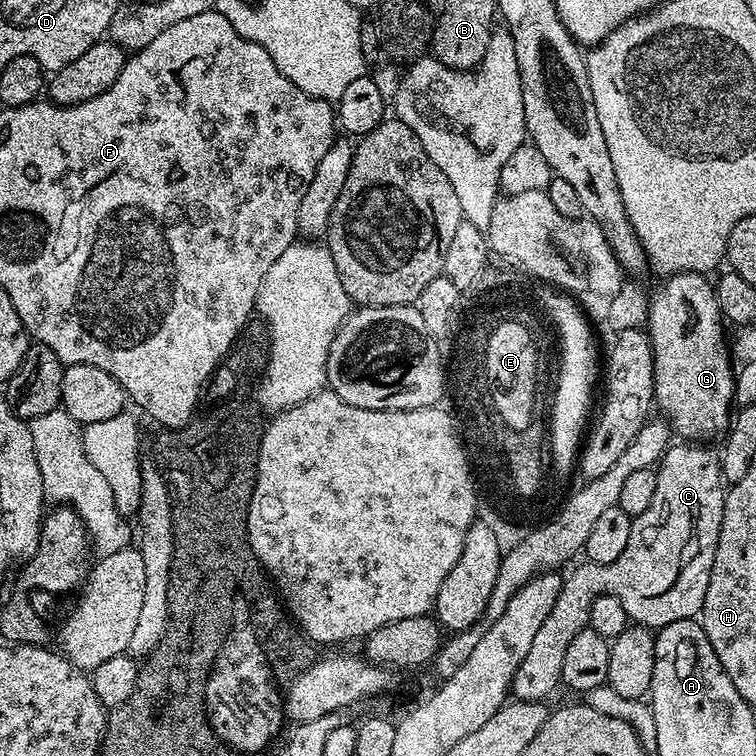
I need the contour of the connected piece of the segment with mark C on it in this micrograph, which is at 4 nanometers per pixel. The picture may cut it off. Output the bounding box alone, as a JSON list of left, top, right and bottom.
[510,442,726,702]

